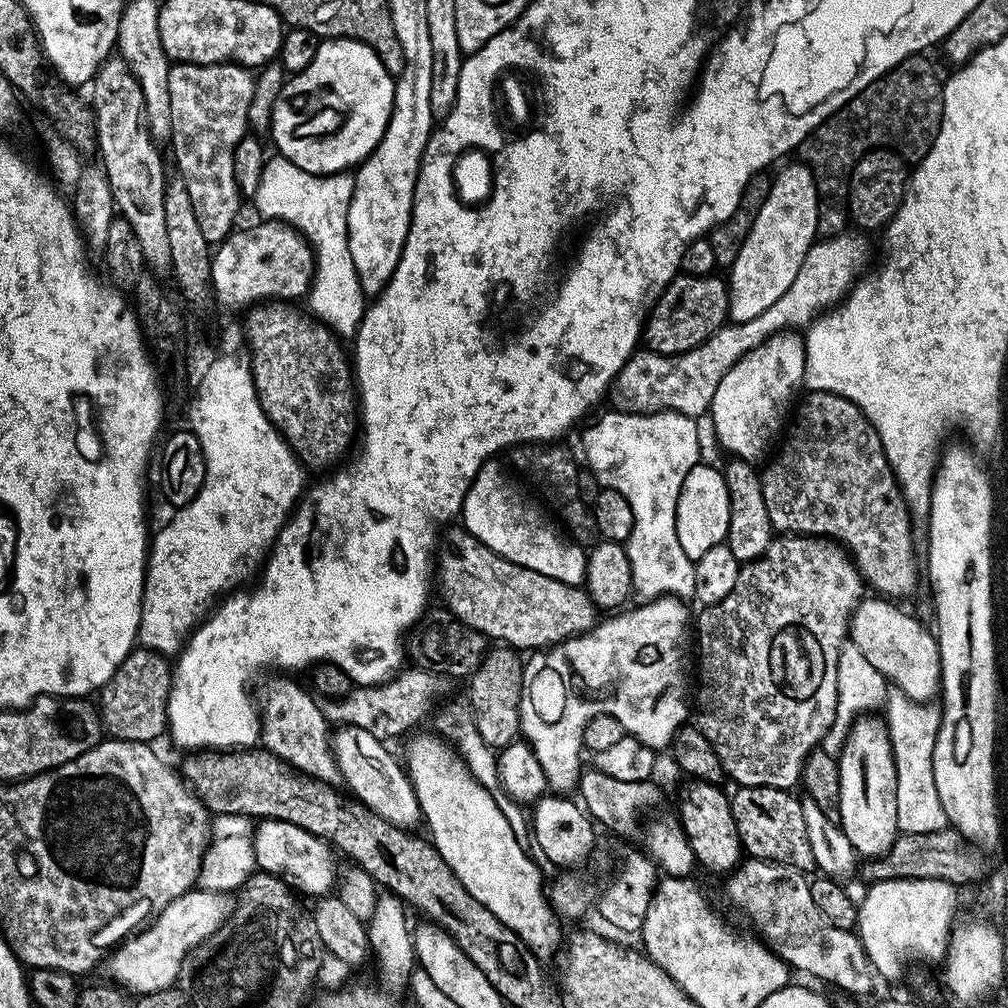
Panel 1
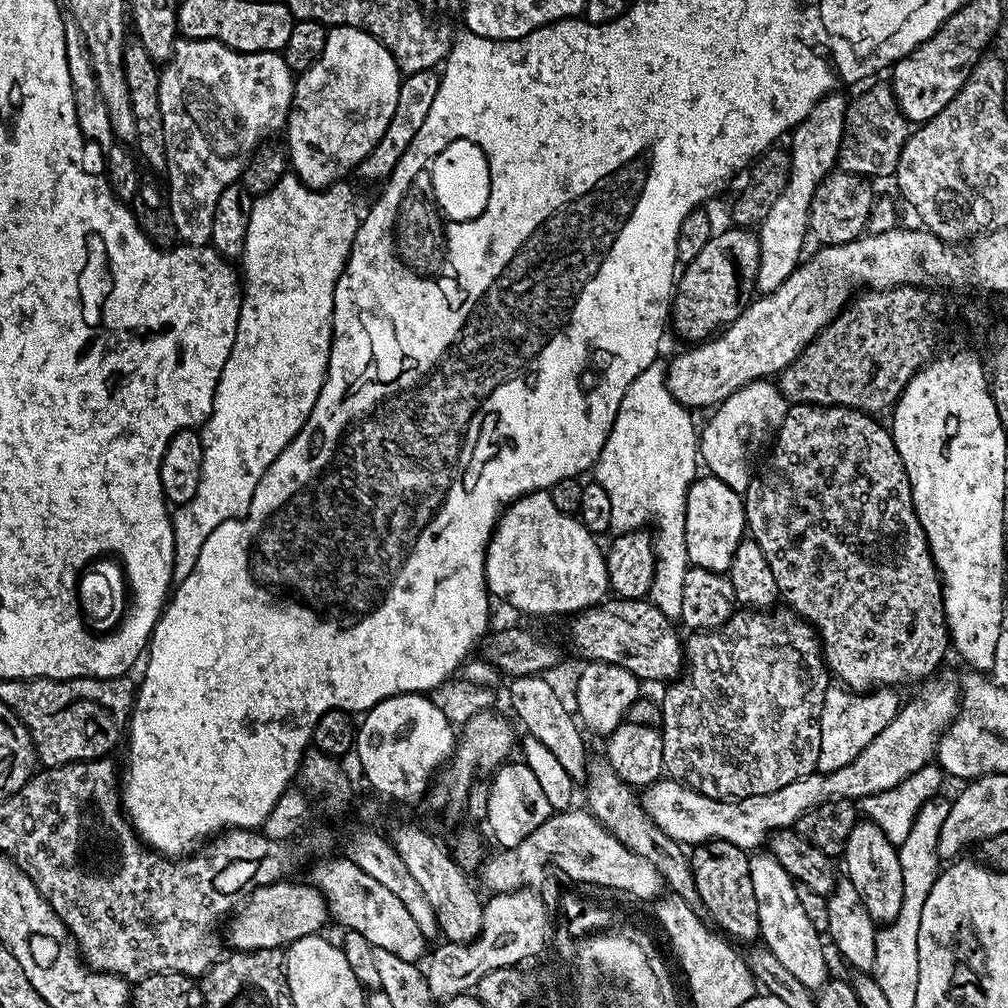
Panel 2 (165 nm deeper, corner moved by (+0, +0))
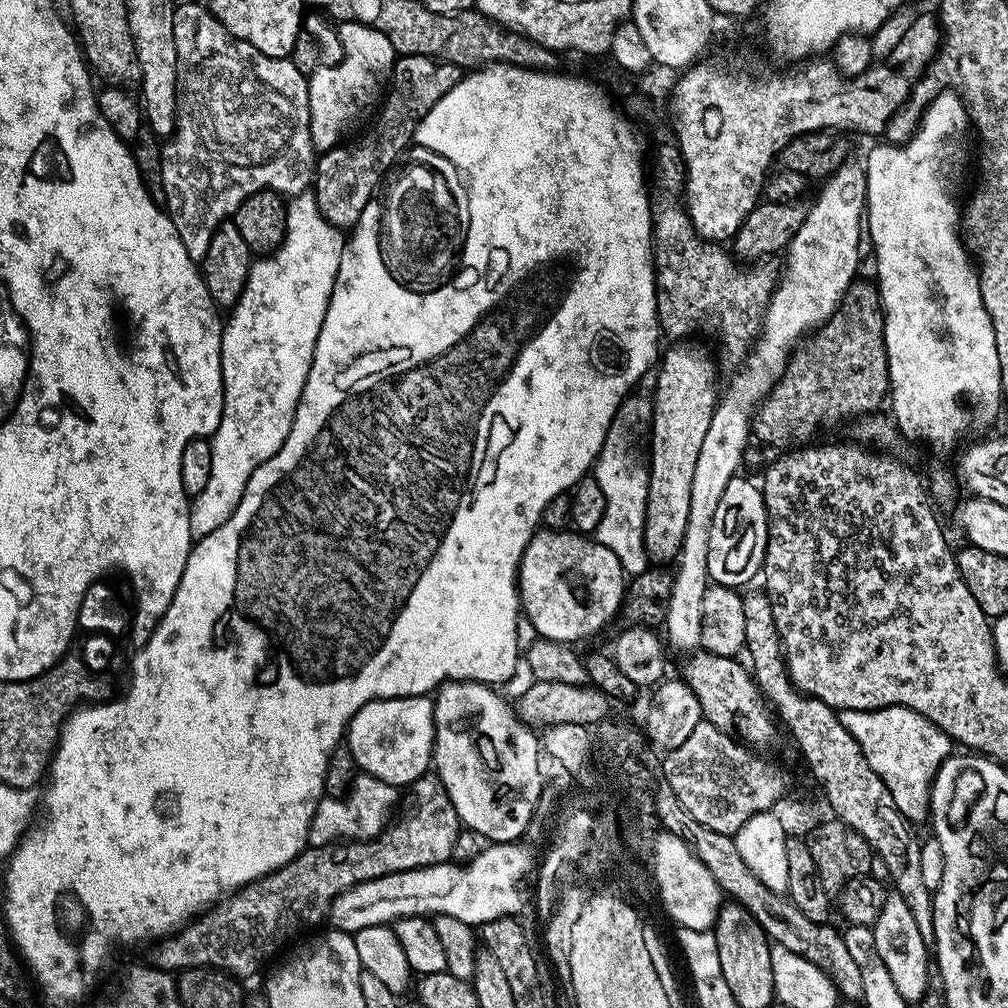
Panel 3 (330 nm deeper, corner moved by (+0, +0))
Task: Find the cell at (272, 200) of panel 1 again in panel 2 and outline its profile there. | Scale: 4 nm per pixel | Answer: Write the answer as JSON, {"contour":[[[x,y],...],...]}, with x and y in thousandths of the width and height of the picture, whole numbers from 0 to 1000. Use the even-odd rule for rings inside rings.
{"contour":[[[283,173],[278,180],[266,190],[253,195],[248,208],[248,224],[244,224],[244,240],[242,241],[242,253],[240,263],[240,293],[238,295],[238,311],[236,312],[236,331],[232,331],[232,343],[228,347],[228,355],[224,355],[224,363],[220,363],[220,371],[216,375],[216,383],[212,391],[212,403],[210,409],[197,426],[200,438],[200,474],[196,478],[196,486],[188,498],[178,501],[170,509],[171,525],[173,526],[173,565],[172,576],[183,575],[192,565],[192,558],[196,558],[196,550],[208,530],[216,526],[221,516],[236,516],[245,508],[248,498],[252,494],[252,486],[264,470],[264,466],[284,446],[286,439],[300,427],[304,415],[308,415],[308,407],[315,399],[315,391],[321,382],[321,376],[325,370],[327,359],[327,347],[329,346],[329,309],[331,308],[331,288],[333,278],[341,271],[341,261],[349,251],[349,241],[353,235],[353,229],[357,226],[358,215],[353,214],[353,198],[349,195],[349,187],[345,181],[326,183],[323,187],[305,187],[292,173]]]}

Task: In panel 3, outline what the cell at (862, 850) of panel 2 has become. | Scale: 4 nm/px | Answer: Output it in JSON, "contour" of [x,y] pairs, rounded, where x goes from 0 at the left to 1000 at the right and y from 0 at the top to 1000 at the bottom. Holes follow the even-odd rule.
{"contour":[[[882,887],[881,890],[878,888],[873,898],[873,906],[869,908],[869,914],[863,920],[867,927],[871,950],[875,950],[879,962],[883,962],[883,970],[887,970],[891,986],[895,986],[895,990],[902,994],[914,993],[919,986],[917,983],[921,980],[923,937],[915,931],[915,927],[911,927],[911,919],[897,892],[888,887]]]}

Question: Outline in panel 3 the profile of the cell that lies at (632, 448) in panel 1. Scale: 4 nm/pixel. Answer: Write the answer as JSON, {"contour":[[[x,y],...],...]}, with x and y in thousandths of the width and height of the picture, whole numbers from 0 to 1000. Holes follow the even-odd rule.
{"contour":[[[627,395],[620,396],[611,409],[611,414],[607,416],[603,433],[589,461],[591,477],[593,482],[597,482],[597,490],[601,492],[601,510],[597,510],[597,518],[591,523],[589,532],[597,542],[601,542],[611,551],[624,572],[640,567],[645,563],[645,557],[639,545],[643,470],[636,461],[635,464],[631,461],[631,452],[627,449],[627,428],[634,421],[642,422],[646,415],[646,404],[632,405]]]}

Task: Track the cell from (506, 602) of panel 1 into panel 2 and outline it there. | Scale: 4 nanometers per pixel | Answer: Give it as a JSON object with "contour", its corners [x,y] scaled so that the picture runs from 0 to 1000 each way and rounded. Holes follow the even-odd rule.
{"contour":[[[603,593],[586,603],[580,603],[578,607],[570,608],[567,619],[567,639],[571,647],[579,657],[594,657],[596,659],[608,659],[617,661],[623,666],[624,671],[631,671],[637,677],[643,675],[659,675],[666,677],[676,670],[680,662],[679,640],[677,631],[671,628],[672,620],[653,601],[647,599],[646,594],[617,595]]]}

